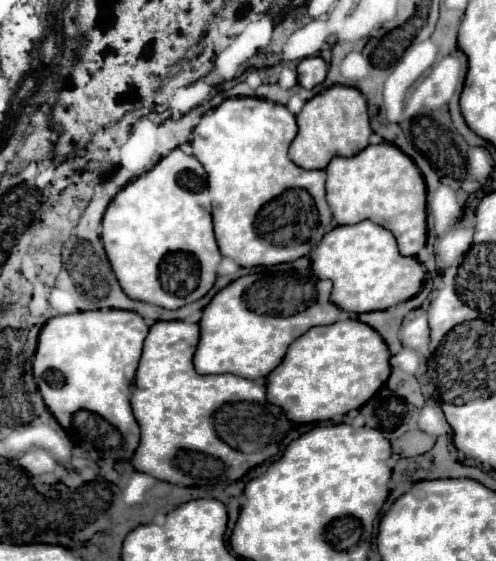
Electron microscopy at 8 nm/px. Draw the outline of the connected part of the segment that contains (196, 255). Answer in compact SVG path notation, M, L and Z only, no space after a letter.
M179 147L169 151L151 171L129 181L111 199L101 221L101 241L121 289L131 299L153 303L165 309L177 309L203 297L213 287L217 265L221 261L213 235L211 201L207 195L207 173L203 165L193 155L183 153Z

